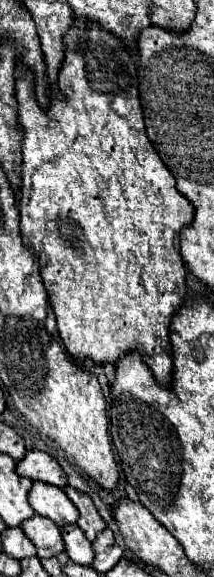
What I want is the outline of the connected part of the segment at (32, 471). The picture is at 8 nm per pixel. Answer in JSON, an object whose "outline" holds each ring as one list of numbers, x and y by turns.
{"outline":[[29,451,17,463,17,473,21,477,29,477,31,481,43,481,43,483,49,483,49,485,55,485,55,487,67,485,63,469,45,451]]}

